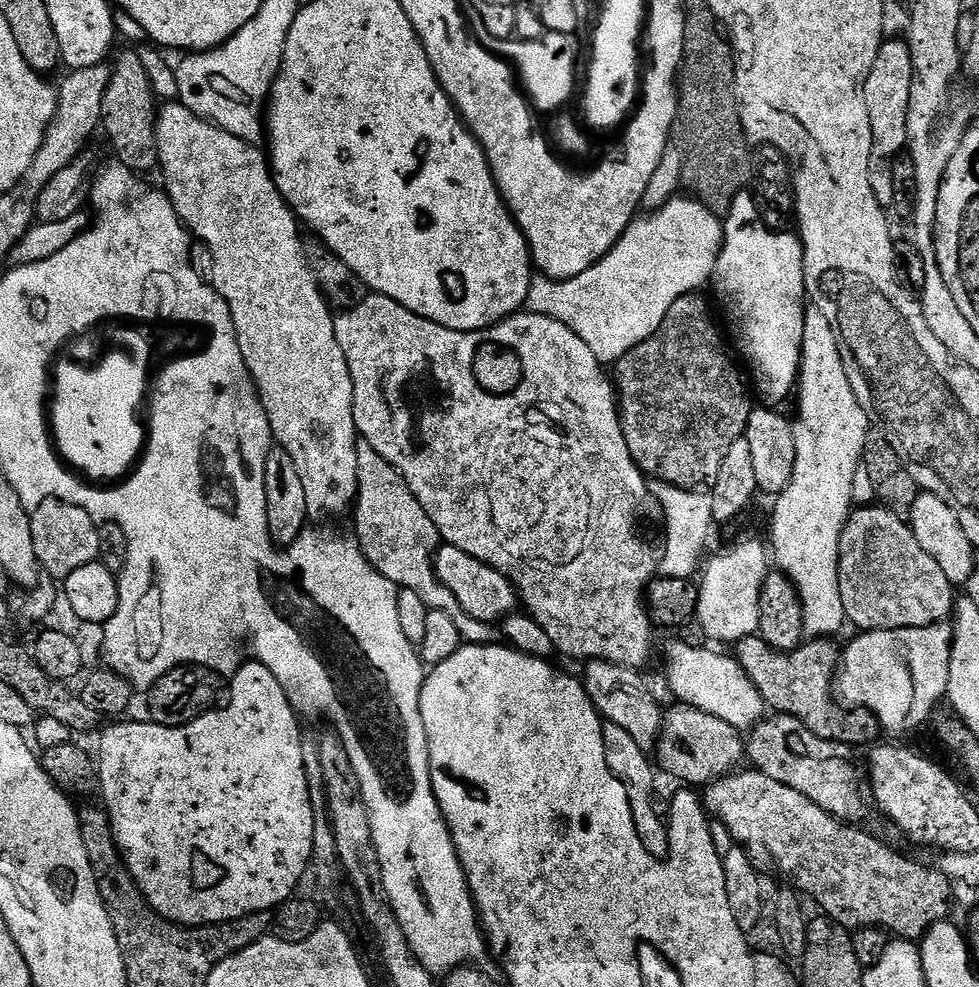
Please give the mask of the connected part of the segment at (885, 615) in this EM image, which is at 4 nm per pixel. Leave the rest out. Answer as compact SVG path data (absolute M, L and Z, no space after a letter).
M860 506L849 512L848 521L842 530L842 538L840 539L840 589L842 590L842 606L844 607L844 615L849 625L853 624L856 630L860 632L873 632L874 630L902 630L903 628L925 628L931 624L945 623L953 615L954 612L954 586L946 578L946 574L942 574L938 562L934 562L934 558L930 558L930 554L926 554L926 550L922 550L922 545L918 542L918 538L914 538L912 533L912 525L903 516L898 516L889 508L883 506Z

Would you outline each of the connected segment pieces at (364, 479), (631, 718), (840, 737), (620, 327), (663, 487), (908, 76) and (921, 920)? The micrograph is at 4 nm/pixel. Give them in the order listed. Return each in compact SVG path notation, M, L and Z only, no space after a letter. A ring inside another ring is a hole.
M357 439L356 449L358 450L358 490L354 505L357 532L355 535L360 549L368 559L368 564L374 566L387 580L394 582L397 589L418 594L418 598L422 598L422 602L429 610L450 614L454 626L458 626L460 639L464 644L497 643L502 636L501 629L496 624L478 622L478 618L470 618L470 614L466 614L466 610L462 610L462 606L458 604L458 598L438 578L436 552L439 551L442 543L440 531L438 526L434 526L434 522L430 522L430 514L426 514L426 510L422 510L422 502L418 502L418 498L414 498L414 490L410 490L410 486L402 478L402 474L398 474L398 470L394 466L390 466L390 462L386 462L386 458L382 458L382 454L378 454L378 450L374 450L370 446L370 442Z
M605 660L587 661L583 668L582 683L601 717L609 724L622 726L622 730L626 730L626 734L630 734L644 752L655 753L664 725L665 709L660 708L651 686L640 677L641 673L635 668L627 668L625 664L611 664Z
M757 634L736 641L734 658L742 666L746 678L754 682L758 694L773 713L798 718L798 722L818 734L818 738L835 740L837 744L849 746L871 745L876 732L881 731L880 722L873 712L866 708L849 710L834 699L836 669L842 652L832 643L828 638L812 638L792 652L775 652Z
M680 194L661 208L644 215L633 220L624 237L590 270L569 280L551 280L543 274L533 275L528 291L527 311L554 318L554 322L562 322L562 326L570 326L570 330L574 330L574 334L578 334L578 338L594 350L594 358L605 366L615 365L616 361L630 354L634 346L650 339L662 326L674 302L699 293L700 287L711 281L724 245L721 217L714 215L695 198Z
M655 481L650 488L651 495L657 498L664 520L668 538L666 546L662 548L662 555L658 560L658 572L662 578L691 579L696 570L699 571L703 563L706 540L710 534L710 528L714 526L713 498L708 492L690 492L681 488L670 486L668 483Z
M888 38L880 45L878 58L874 58L874 66L870 70L870 78L866 78L866 111L870 113L870 130L872 131L872 149L870 150L870 186L874 186L874 198L885 206L891 205L894 198L894 178L892 177L892 163L908 147L908 115L910 114L910 86L914 82L914 62L907 43L900 38Z
M737 770L730 776L723 776L721 780L715 780L713 784L707 785L703 789L702 799L704 807L708 810L709 817L721 820L726 826L726 830L730 830L733 841L739 847L746 850L746 854L750 858L750 862L754 862L754 866L765 877L768 876L785 876L805 897L809 896L814 903L820 907L819 911L825 916L829 916L834 922L841 924L843 928L855 930L858 928L884 928L893 937L901 940L919 941L926 933L932 929L933 924L939 924L949 915L950 905L952 902L952 883L942 875L939 867L932 866L927 868L924 864L919 864L916 860L911 860L908 856L903 856L900 852L895 852L888 844L883 844L876 836L871 836L868 832L863 832L863 827L853 826L851 823L843 820L835 820L829 812L822 810L822 806L814 806L814 802L810 802L810 798L806 798L806 794L798 794L798 790L790 790L790 786L782 786L782 782L774 782L774 778L766 778L766 774L755 770Z

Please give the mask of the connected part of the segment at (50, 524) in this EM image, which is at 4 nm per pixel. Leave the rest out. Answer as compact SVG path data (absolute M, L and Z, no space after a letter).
M47 500L42 506L31 509L30 530L34 534L34 554L38 558L41 569L53 576L51 579L56 582L67 580L70 574L76 570L82 570L82 566L95 564L100 559L100 530L97 521L93 520L86 510L82 510L73 504L67 504L61 500Z

